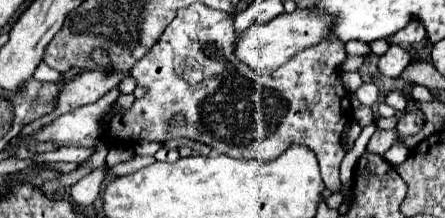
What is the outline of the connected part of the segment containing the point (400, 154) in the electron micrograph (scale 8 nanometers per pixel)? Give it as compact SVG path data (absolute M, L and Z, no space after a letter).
M396 141L386 153L384 153L384 159L390 163L390 165L400 165L402 161L406 161L410 155L410 149L406 147L404 141Z

